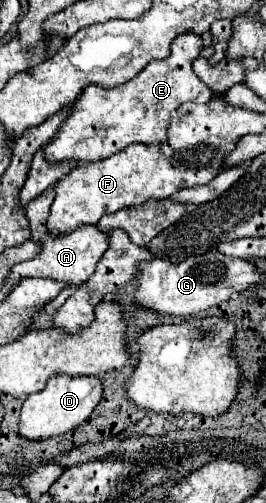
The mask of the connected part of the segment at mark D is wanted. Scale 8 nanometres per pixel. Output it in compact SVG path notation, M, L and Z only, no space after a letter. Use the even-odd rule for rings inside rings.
M58 374L48 380L46 388L28 396L20 414L20 436L30 440L44 440L50 436L66 434L82 424L102 400L102 382L94 376L68 376Z

